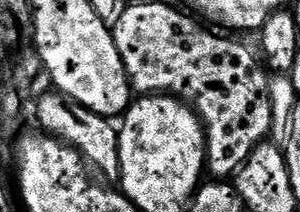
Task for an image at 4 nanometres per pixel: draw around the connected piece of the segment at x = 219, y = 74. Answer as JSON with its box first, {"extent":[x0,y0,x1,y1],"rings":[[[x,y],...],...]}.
{"extent":[173,29,273,177],"rings":[[[210,29],[205,35],[205,75],[195,75],[195,91],[179,91],[173,95],[174,99],[188,103],[205,126],[205,162],[208,174],[213,177],[236,176],[253,150],[273,134],[270,72],[265,72],[266,64],[259,58],[258,52],[253,52],[247,44],[240,43],[237,39],[240,38]]]}

